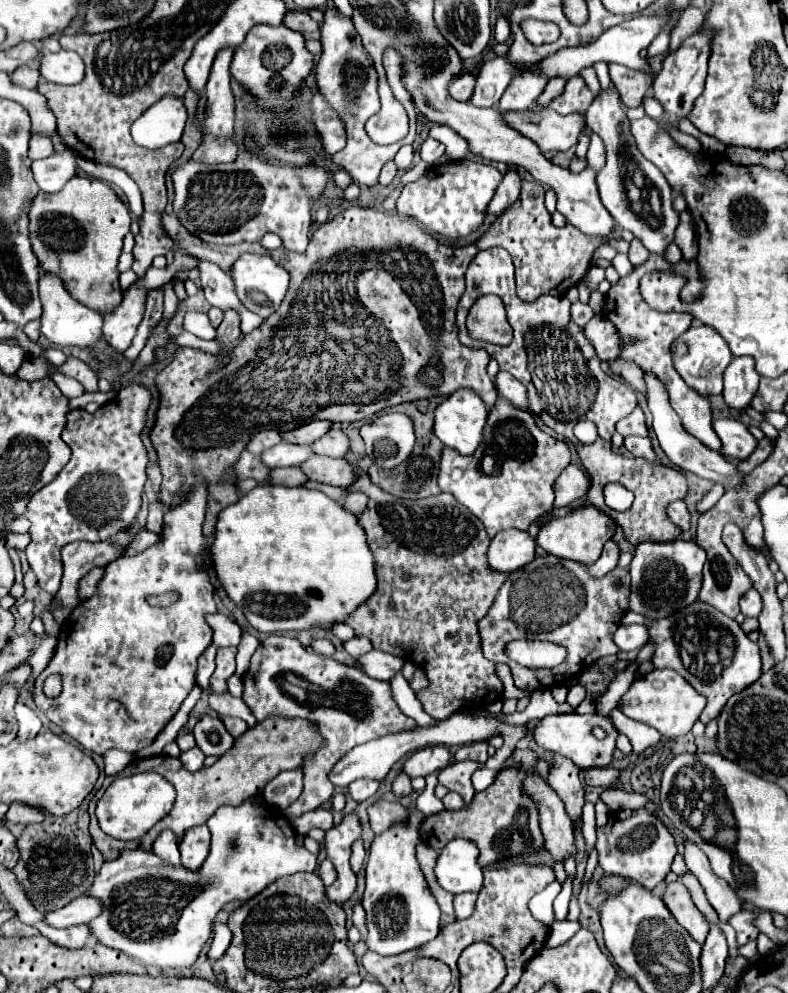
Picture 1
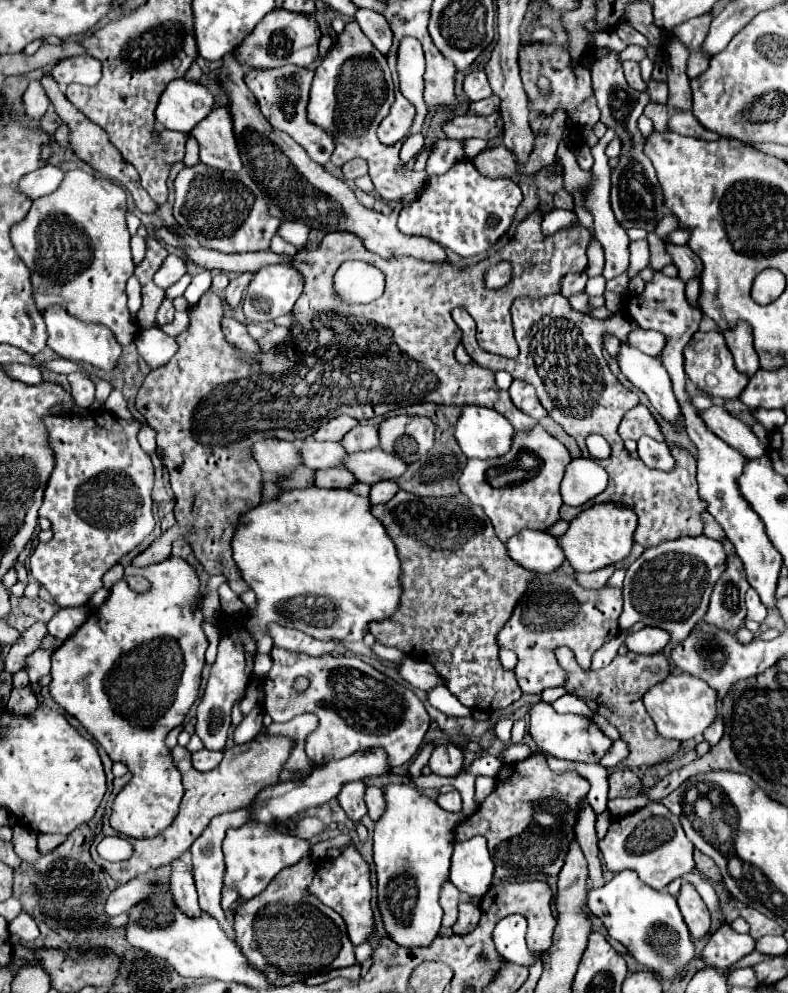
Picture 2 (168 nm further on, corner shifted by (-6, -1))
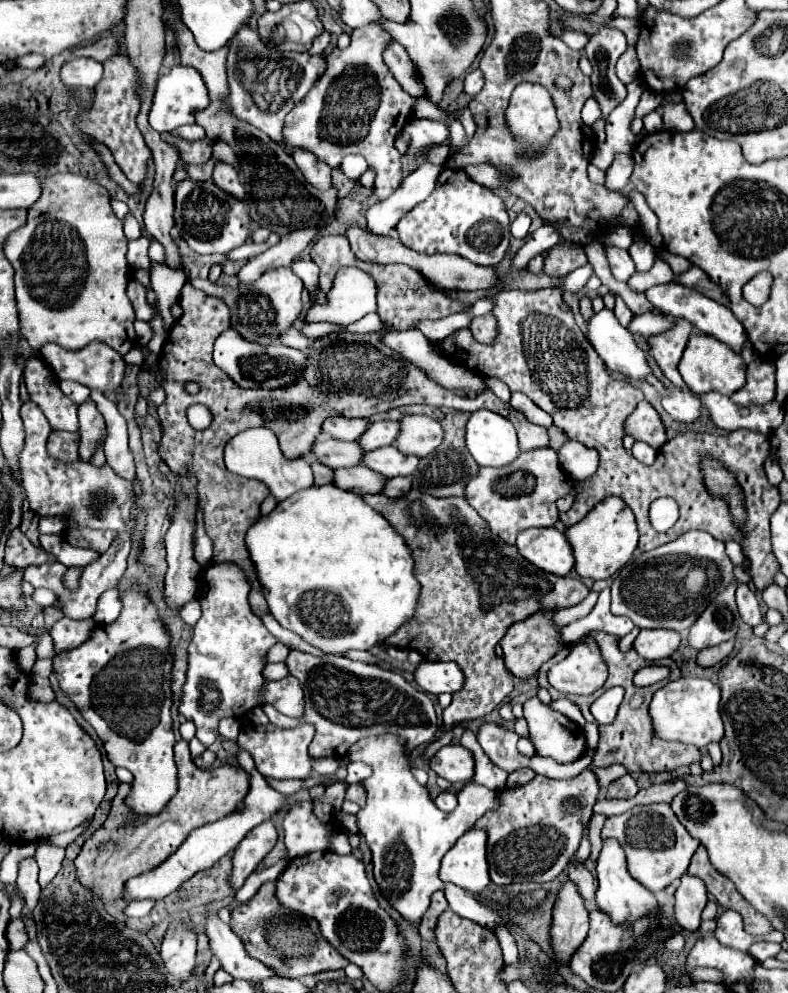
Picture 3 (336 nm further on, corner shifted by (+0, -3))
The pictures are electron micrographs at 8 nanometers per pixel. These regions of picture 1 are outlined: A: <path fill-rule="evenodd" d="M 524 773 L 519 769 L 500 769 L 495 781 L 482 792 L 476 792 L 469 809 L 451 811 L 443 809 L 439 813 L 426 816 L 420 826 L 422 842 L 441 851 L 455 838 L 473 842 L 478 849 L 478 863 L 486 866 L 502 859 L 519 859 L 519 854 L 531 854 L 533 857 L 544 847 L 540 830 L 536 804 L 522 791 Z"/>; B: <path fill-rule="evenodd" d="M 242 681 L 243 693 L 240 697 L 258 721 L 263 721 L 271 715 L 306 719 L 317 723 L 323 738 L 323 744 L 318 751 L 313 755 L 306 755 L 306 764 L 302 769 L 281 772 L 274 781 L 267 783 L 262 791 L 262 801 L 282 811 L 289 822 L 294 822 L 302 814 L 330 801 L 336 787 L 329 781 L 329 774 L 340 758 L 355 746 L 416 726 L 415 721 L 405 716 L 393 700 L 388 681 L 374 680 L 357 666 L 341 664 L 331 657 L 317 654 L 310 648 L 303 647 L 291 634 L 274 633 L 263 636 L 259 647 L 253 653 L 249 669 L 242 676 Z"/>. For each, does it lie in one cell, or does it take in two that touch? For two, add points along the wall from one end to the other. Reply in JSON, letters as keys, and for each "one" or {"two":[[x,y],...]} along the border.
{"A":"one","B":{"two":[[302,768],[303,775],[300,794],[281,810]]}}

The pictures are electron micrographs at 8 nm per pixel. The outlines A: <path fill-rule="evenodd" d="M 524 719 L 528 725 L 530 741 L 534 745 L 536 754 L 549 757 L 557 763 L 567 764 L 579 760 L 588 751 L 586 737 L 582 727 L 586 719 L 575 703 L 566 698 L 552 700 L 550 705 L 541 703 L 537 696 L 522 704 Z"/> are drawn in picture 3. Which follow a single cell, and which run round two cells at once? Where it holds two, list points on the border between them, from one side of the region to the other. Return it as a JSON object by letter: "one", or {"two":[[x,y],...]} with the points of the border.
{"A":{"two":[[549,706],[574,720],[581,727]]}}

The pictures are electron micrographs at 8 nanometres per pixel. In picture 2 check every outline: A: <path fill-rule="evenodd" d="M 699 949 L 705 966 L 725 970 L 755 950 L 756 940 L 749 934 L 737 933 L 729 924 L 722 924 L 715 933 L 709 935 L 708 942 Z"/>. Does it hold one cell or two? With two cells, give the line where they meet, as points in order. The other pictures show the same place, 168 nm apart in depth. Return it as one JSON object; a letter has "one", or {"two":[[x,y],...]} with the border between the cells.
{"A":"one"}

